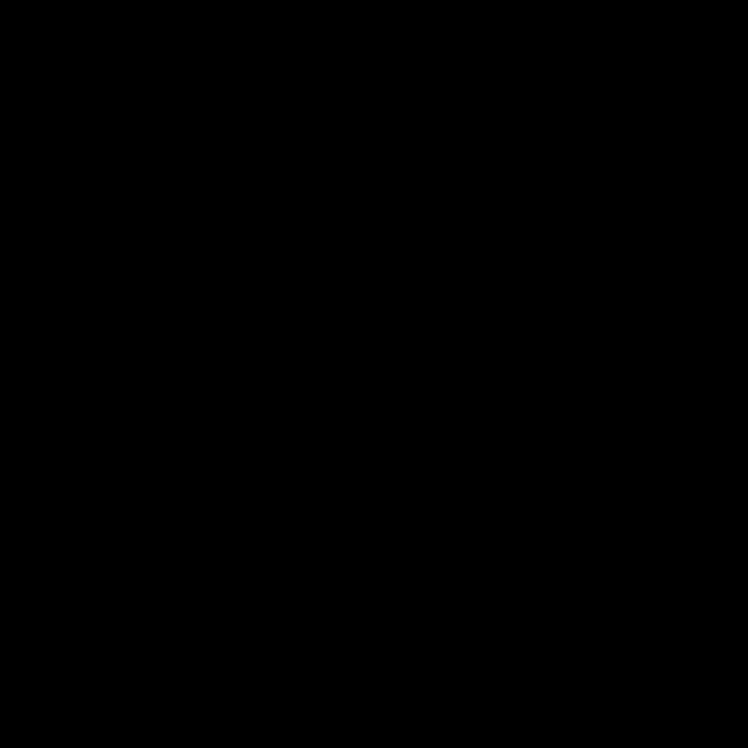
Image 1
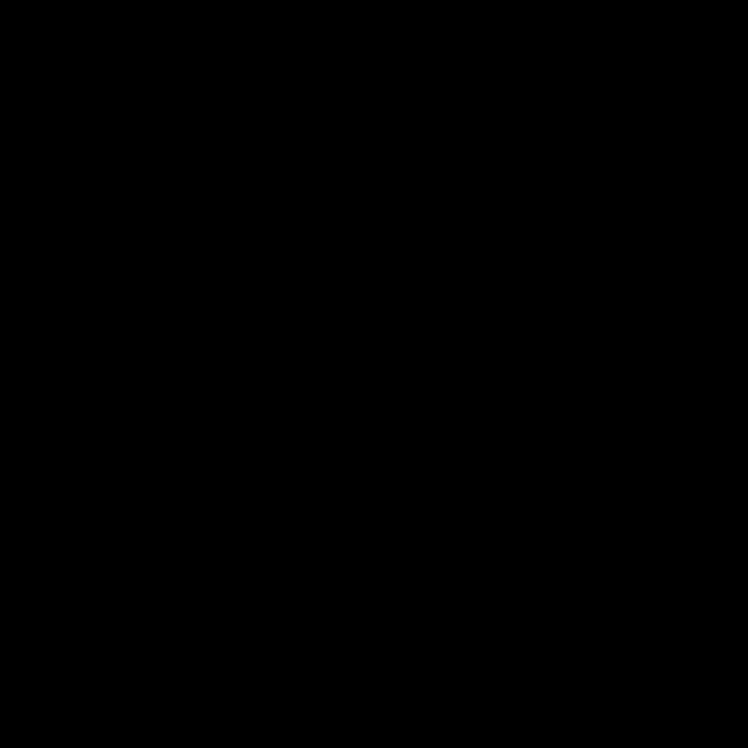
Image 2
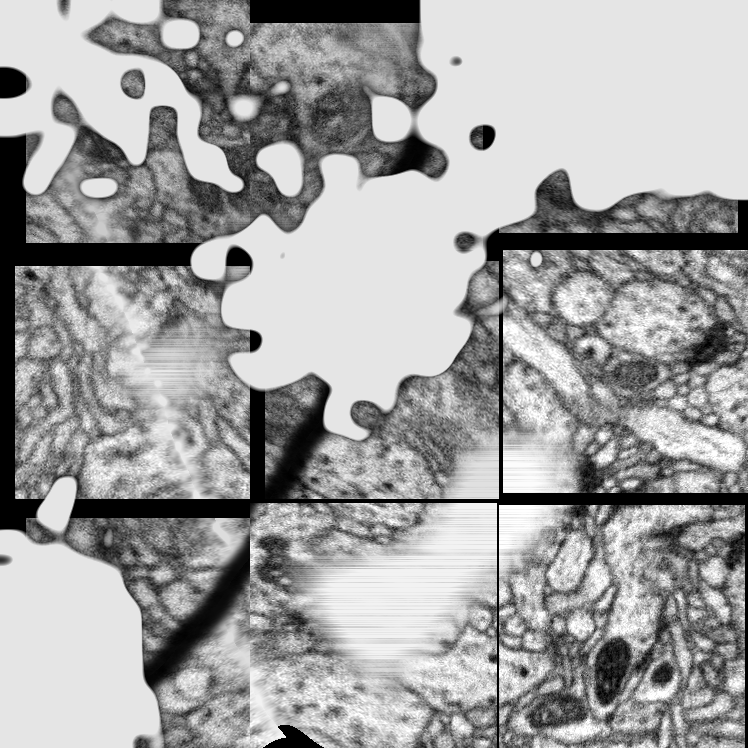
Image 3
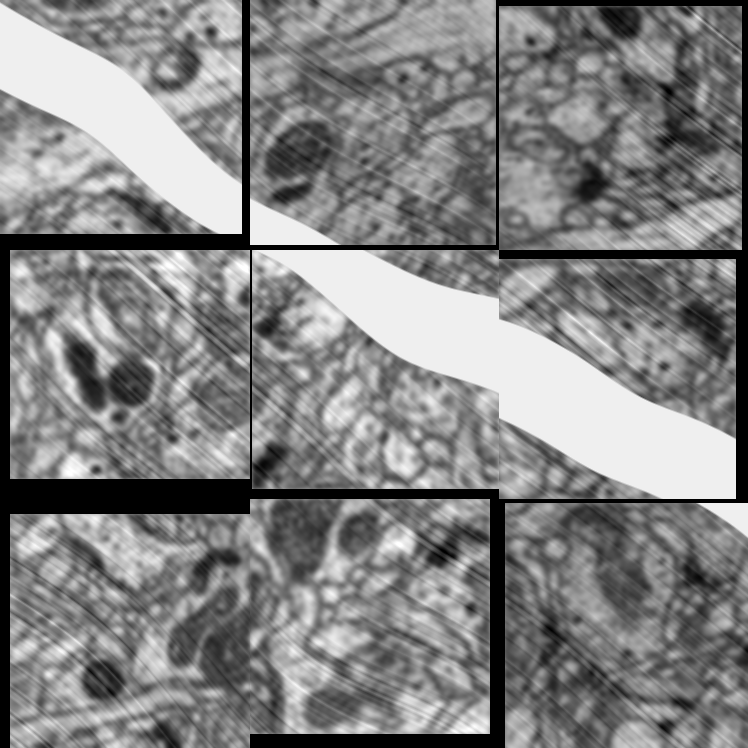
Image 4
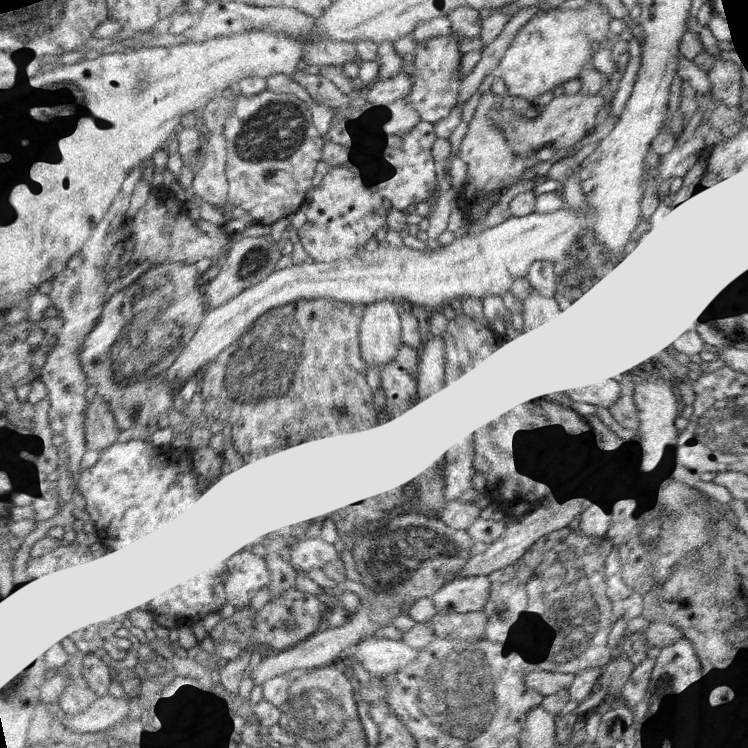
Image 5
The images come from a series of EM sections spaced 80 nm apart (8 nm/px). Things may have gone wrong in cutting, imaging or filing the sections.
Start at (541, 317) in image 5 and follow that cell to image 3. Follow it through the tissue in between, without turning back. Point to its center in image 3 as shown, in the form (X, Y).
(587, 295)

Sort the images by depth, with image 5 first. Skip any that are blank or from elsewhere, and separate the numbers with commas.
5, 4, 3

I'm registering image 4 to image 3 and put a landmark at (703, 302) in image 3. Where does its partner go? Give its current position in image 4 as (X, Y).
(710, 371)

